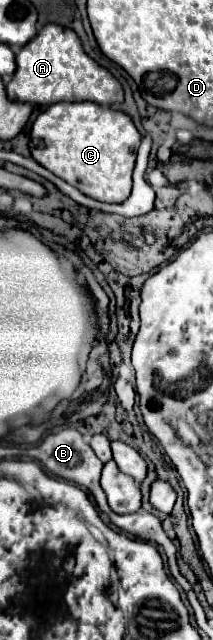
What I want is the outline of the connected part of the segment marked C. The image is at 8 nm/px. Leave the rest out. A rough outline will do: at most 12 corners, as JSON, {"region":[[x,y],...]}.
{"region":[[97,103],[33,121],[39,165],[91,199],[123,203],[141,135]]}

